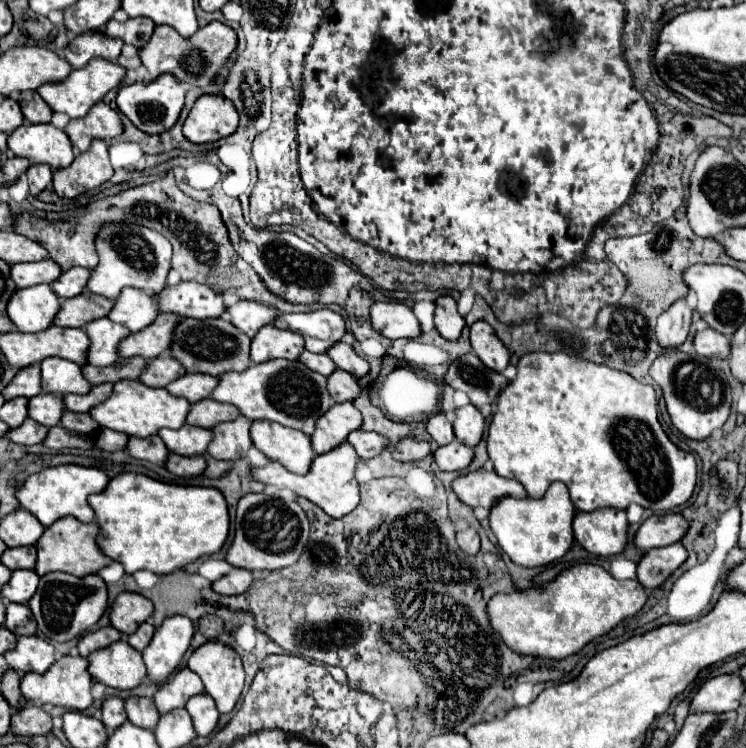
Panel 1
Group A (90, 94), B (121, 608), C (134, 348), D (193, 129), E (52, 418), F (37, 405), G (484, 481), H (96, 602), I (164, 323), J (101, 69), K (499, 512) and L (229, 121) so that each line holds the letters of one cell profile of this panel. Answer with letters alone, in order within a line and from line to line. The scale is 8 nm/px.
A J
B
C I
D L
E F
G
H
K

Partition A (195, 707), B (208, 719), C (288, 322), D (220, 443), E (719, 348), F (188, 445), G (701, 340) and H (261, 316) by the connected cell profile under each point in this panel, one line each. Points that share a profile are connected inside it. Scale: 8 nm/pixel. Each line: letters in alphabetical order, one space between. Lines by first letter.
A B
C
D
E G
F
H

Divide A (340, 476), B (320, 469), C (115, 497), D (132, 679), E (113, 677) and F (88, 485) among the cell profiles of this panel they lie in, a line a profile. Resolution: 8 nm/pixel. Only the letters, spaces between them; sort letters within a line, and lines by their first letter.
A B
C
D E
F

